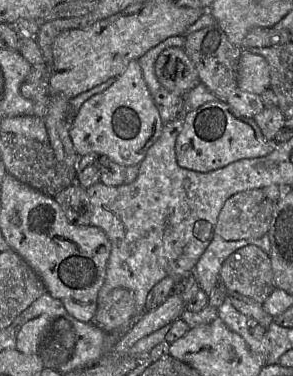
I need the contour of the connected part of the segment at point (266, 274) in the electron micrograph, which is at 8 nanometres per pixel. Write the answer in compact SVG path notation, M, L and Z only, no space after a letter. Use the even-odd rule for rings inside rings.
M254 245L240 248L227 257L220 270L220 281L209 294L209 306L218 308L229 293L241 294L262 304L276 288L269 255Z

